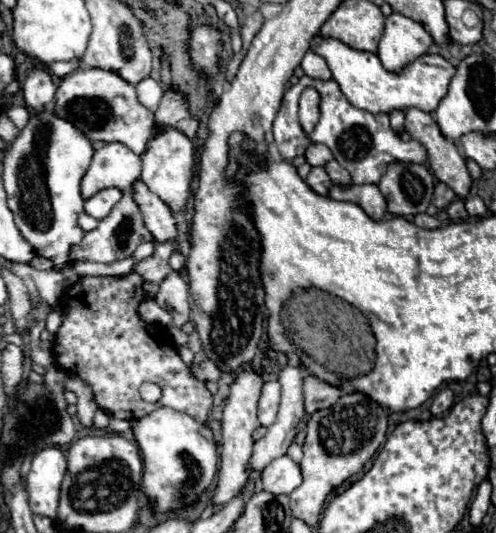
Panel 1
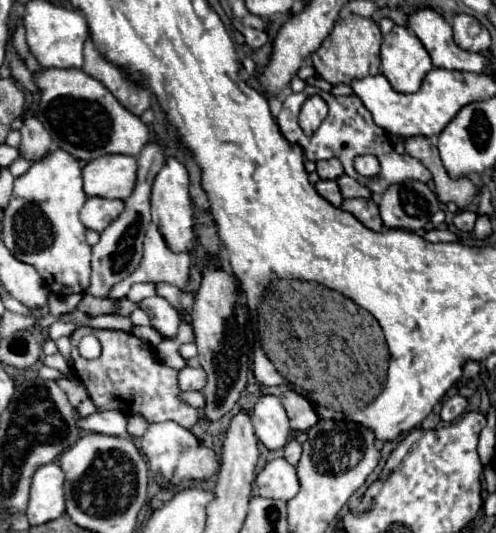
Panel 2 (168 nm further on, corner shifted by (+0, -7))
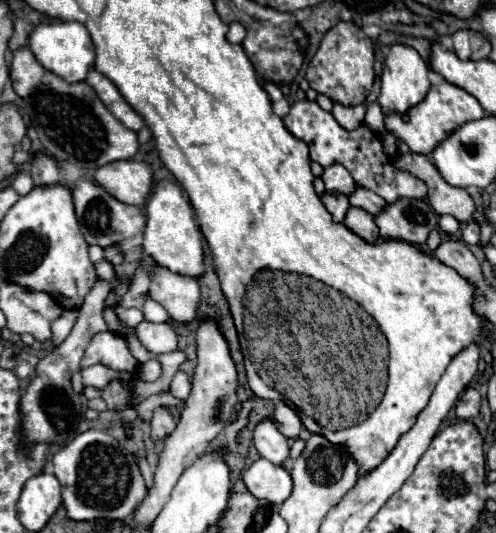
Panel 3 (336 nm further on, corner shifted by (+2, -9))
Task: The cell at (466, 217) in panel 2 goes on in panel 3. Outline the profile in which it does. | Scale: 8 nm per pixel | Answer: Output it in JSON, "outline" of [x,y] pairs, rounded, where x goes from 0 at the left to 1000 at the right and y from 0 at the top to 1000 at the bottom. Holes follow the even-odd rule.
{"outline":[[[946,413],[929,424],[929,447],[942,458],[966,458],[966,420],[958,413]]]}

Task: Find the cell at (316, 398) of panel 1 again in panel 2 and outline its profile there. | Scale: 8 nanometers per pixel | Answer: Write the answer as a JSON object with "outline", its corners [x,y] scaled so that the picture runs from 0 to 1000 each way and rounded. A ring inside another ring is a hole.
{"outline":[[[579,728],[579,732],[571,735],[567,754],[571,754],[571,765],[575,765],[575,773],[579,773],[579,784],[583,784],[591,807],[599,807],[599,811],[619,811],[627,799],[639,795],[643,784],[639,784],[639,777],[635,777],[635,769],[627,765],[623,750],[611,747],[611,743],[603,743],[603,739],[591,735],[587,728]]]}

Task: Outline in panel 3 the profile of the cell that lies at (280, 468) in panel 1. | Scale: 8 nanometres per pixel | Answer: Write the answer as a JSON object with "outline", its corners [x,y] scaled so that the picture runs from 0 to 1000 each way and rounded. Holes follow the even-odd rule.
{"outline":[[[522,859],[490,886],[490,904],[510,931],[550,946],[571,946],[591,919],[583,882],[575,874],[554,874],[534,859]]]}

